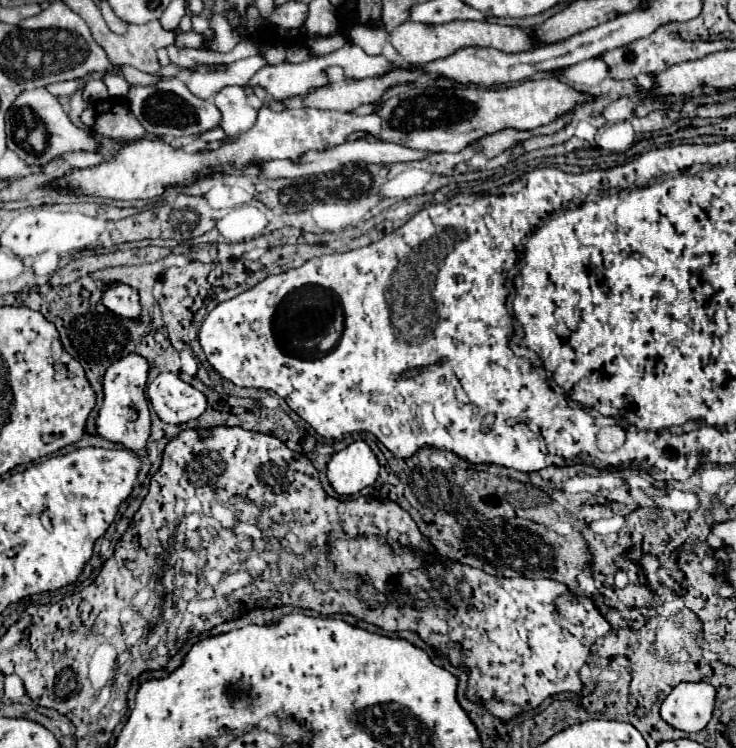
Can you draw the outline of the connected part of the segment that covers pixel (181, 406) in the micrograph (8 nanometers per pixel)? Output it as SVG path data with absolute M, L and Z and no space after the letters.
M172 372L156 376L148 386L148 400L160 420L168 424L186 424L206 410L206 396Z

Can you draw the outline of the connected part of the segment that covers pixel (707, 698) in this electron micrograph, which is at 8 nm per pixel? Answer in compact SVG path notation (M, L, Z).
M682 682L662 702L660 716L682 732L700 732L712 718L716 690L706 682Z

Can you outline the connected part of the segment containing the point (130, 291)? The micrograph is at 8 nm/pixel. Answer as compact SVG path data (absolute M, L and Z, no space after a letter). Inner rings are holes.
M110 284L104 290L102 302L108 310L112 310L114 314L120 314L124 318L136 318L140 314L138 292L126 284Z

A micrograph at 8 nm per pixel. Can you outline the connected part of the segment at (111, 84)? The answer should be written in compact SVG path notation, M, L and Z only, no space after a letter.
M106 74L104 76L104 84L108 86L108 92L110 92L112 98L126 98L128 96L130 86L128 86L128 82L122 76L118 76L118 74Z

